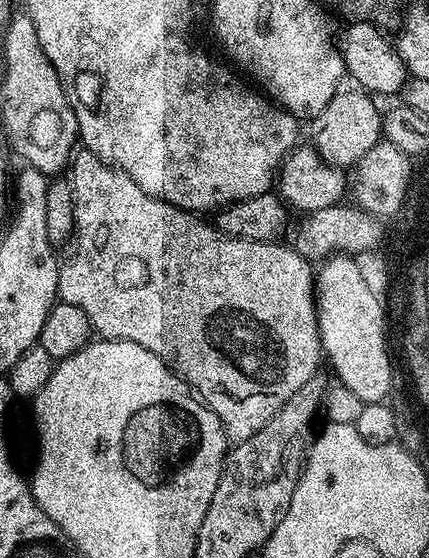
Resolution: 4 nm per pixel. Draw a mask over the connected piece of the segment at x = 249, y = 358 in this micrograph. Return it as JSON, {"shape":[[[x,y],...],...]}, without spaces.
{"shape":[[[80,151],[73,156],[70,162],[70,172],[66,177],[72,184],[74,195],[74,242],[76,246],[69,251],[59,262],[60,274],[56,288],[60,301],[70,303],[74,307],[82,307],[86,311],[86,319],[90,319],[93,334],[99,335],[106,341],[129,341],[138,343],[138,347],[146,347],[146,351],[154,351],[177,373],[183,381],[198,394],[201,401],[218,415],[224,428],[224,435],[229,442],[235,443],[250,439],[266,423],[270,423],[272,416],[280,410],[282,403],[290,399],[301,387],[309,384],[312,377],[322,365],[322,350],[320,348],[320,332],[316,322],[316,294],[314,292],[314,265],[302,255],[298,255],[295,247],[288,249],[284,243],[276,241],[247,241],[237,237],[225,237],[215,224],[199,221],[195,212],[179,209],[165,201],[157,201],[130,175],[110,165],[105,165],[98,159],[98,155],[87,151]]]}

